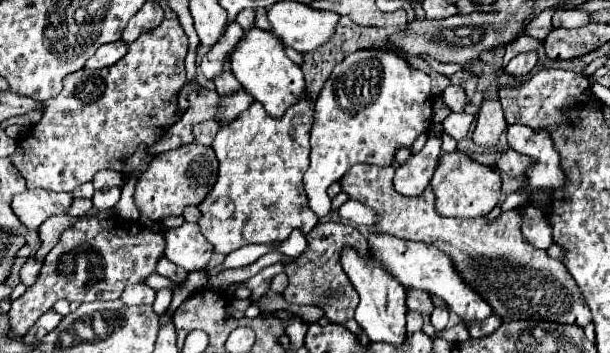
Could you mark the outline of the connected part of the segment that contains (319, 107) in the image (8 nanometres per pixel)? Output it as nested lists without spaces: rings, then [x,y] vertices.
[[[362,49],[362,51],[354,51],[350,55],[344,57],[344,61],[340,61],[332,75],[328,77],[328,81],[324,83],[318,99],[316,99],[316,107],[314,107],[314,125],[312,125],[312,135],[310,135],[310,145],[312,145],[312,151],[310,151],[310,167],[308,171],[304,173],[304,189],[306,189],[306,197],[308,197],[308,205],[310,209],[318,215],[318,217],[324,217],[330,213],[330,197],[326,195],[326,189],[334,183],[334,181],[340,181],[348,171],[350,171],[350,165],[358,165],[358,163],[368,163],[368,165],[380,165],[380,167],[388,167],[392,165],[392,159],[394,159],[394,153],[400,149],[400,147],[410,147],[416,137],[420,133],[424,133],[426,129],[430,129],[432,125],[432,95],[430,95],[430,77],[422,71],[416,71],[412,67],[408,67],[408,63],[396,55],[396,53],[382,53],[382,51],[376,51],[376,49]]]

